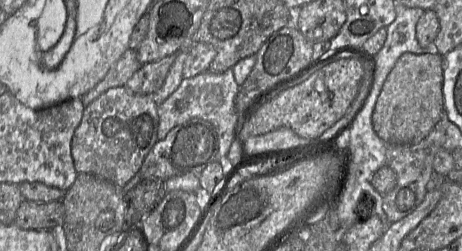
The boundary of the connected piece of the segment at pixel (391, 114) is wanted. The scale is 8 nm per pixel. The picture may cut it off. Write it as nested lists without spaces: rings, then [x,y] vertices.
[[[403,53],[388,74],[372,114],[378,137],[389,145],[413,145],[425,139],[438,124],[444,110],[444,59],[439,53]]]

